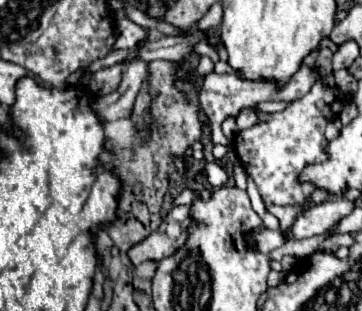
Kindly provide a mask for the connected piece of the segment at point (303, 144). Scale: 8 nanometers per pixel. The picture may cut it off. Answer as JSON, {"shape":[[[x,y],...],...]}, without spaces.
{"shape":[[[316,82],[304,98],[294,100],[278,114],[258,114],[260,124],[240,130],[234,138],[234,152],[246,174],[254,178],[266,206],[302,204],[314,192],[314,186],[298,184],[296,178],[304,166],[326,160],[324,148],[328,140],[324,138],[324,128],[330,120],[330,112],[326,110],[324,102],[338,102],[340,112],[344,106],[344,94],[338,88],[326,88],[322,82]]]}

